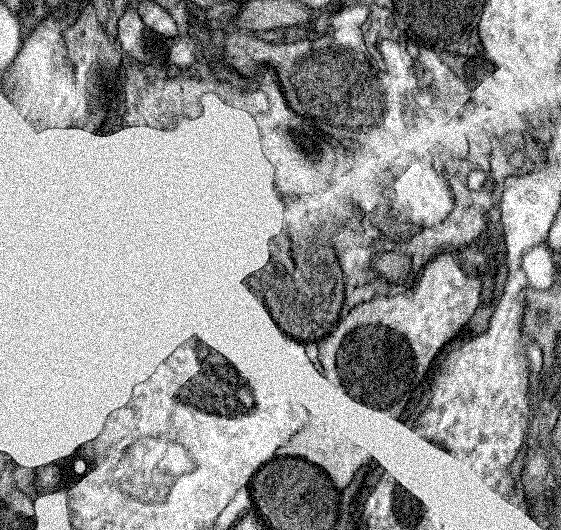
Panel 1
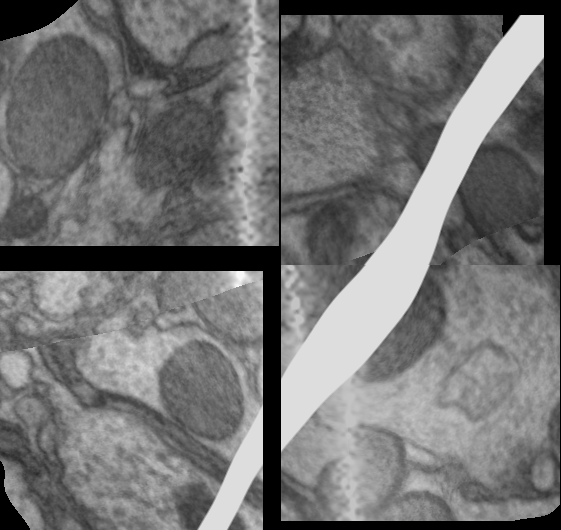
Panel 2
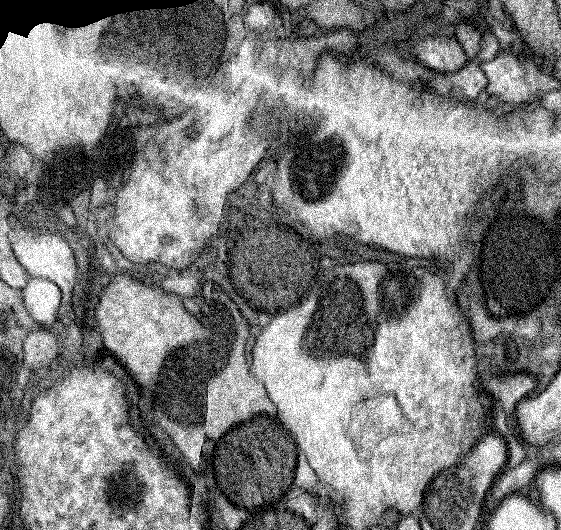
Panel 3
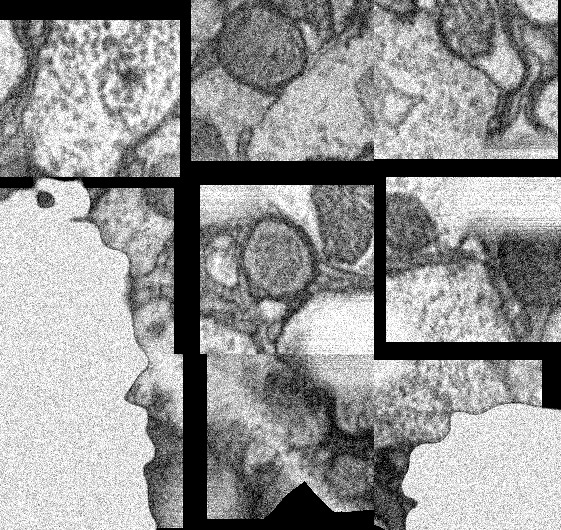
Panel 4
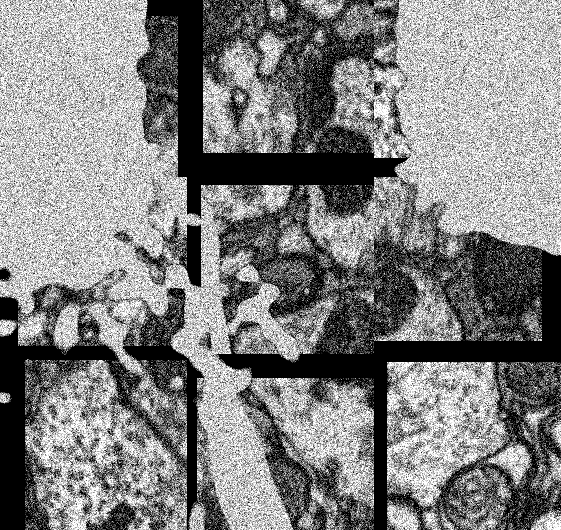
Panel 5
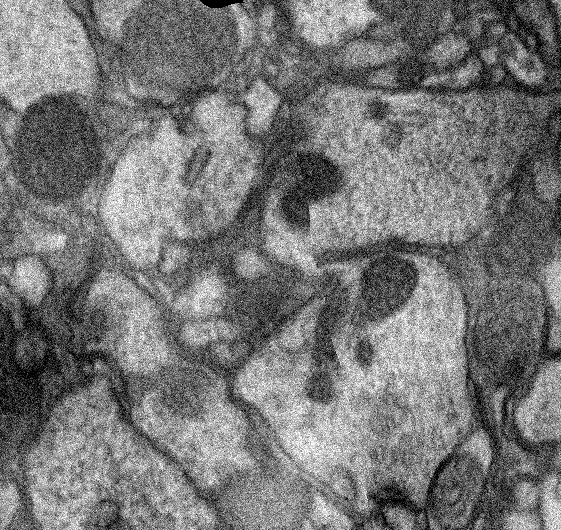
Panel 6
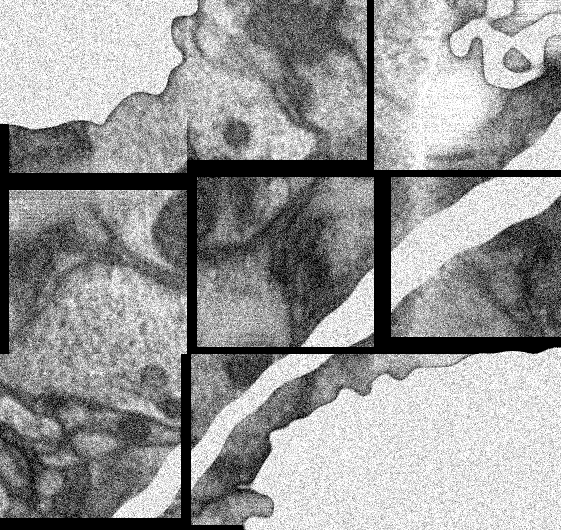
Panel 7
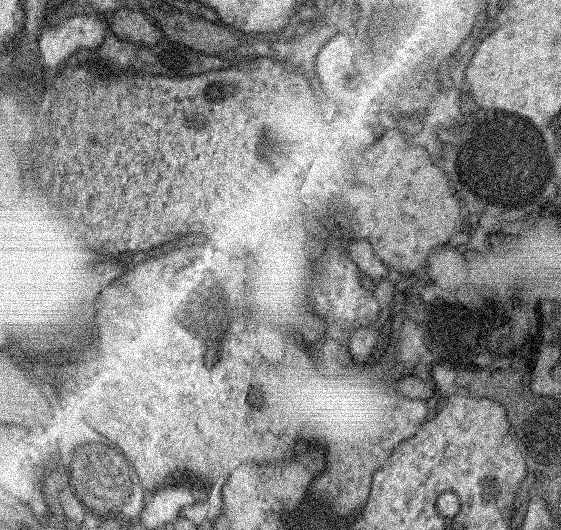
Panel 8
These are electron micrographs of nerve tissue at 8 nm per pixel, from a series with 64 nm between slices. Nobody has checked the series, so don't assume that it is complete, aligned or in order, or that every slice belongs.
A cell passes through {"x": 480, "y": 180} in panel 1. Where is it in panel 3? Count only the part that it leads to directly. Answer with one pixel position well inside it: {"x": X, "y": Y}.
{"x": 199, "y": 375}

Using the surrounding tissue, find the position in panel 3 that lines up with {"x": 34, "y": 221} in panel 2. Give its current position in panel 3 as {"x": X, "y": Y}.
{"x": 122, "y": 162}

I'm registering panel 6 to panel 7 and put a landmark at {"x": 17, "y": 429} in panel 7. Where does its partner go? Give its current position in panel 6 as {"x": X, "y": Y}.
{"x": 522, "y": 47}

